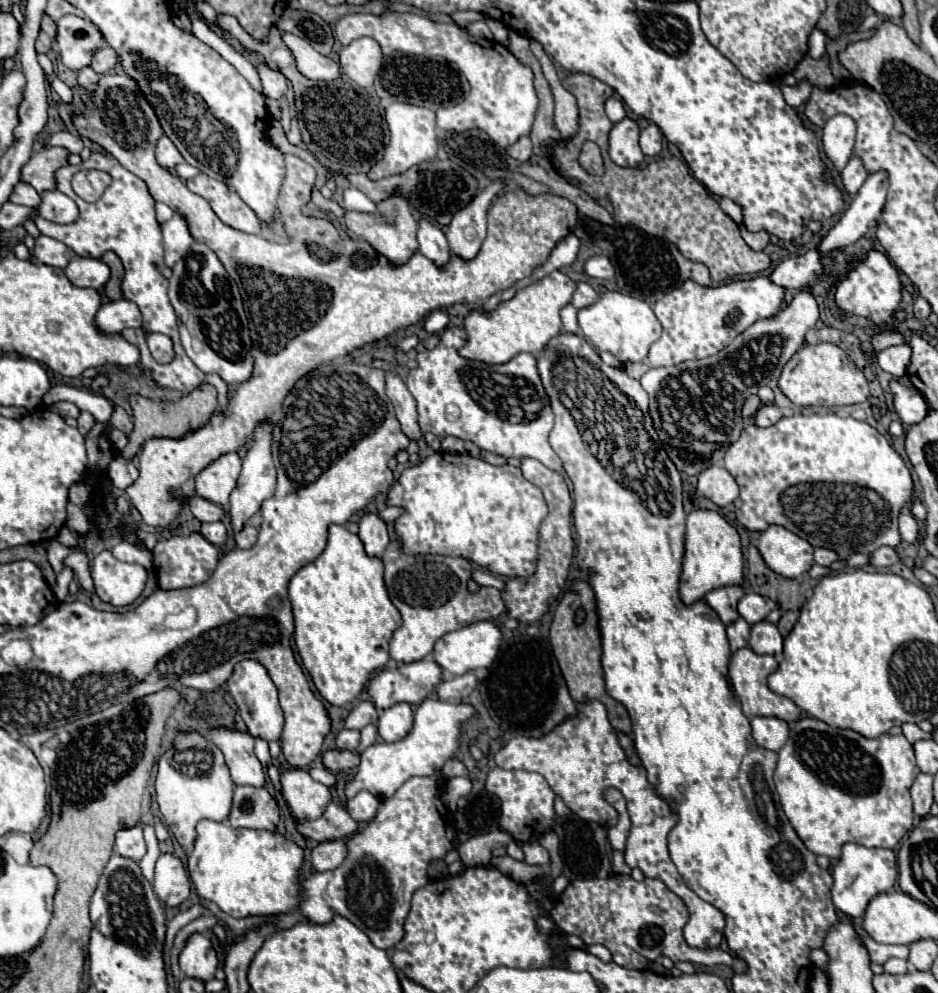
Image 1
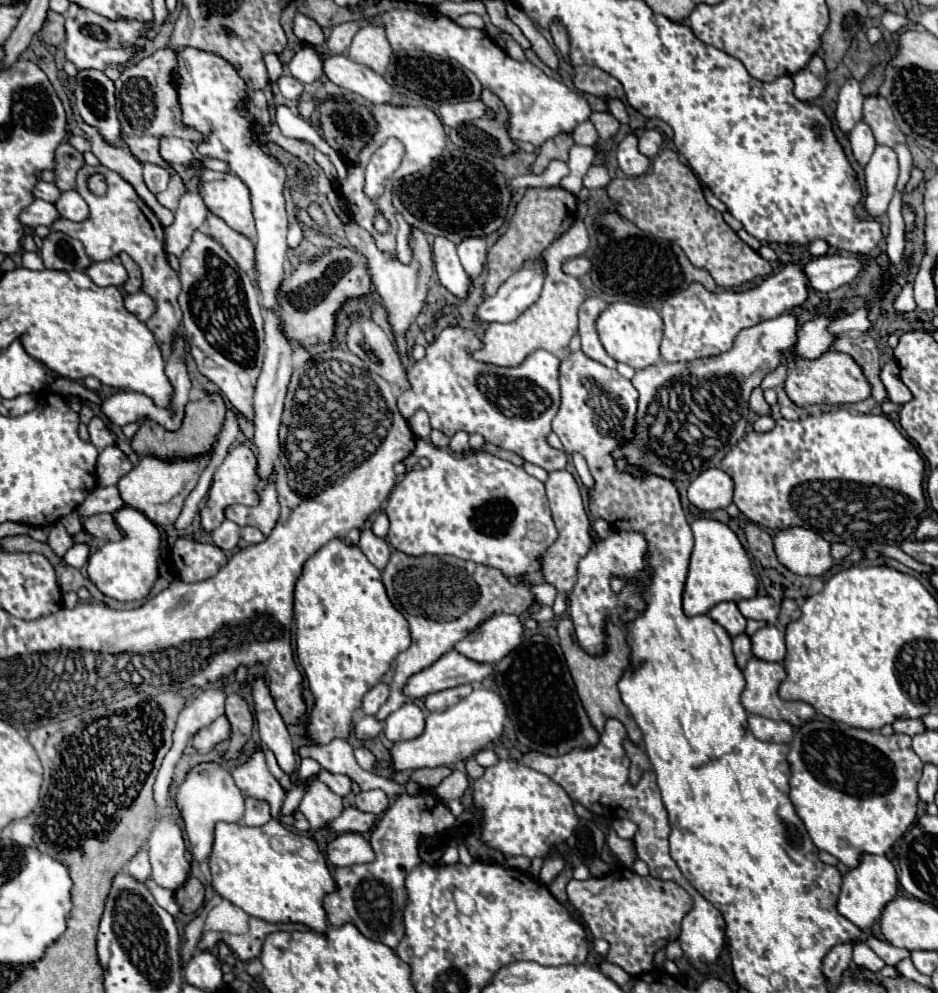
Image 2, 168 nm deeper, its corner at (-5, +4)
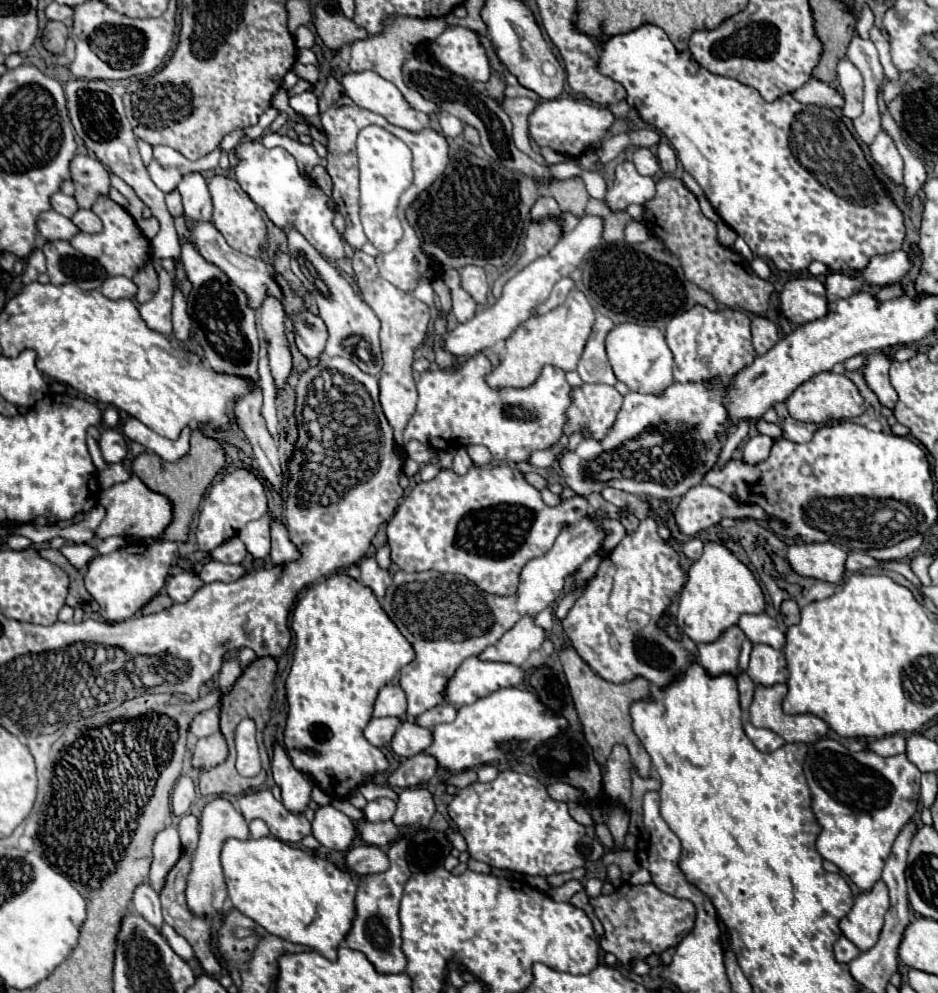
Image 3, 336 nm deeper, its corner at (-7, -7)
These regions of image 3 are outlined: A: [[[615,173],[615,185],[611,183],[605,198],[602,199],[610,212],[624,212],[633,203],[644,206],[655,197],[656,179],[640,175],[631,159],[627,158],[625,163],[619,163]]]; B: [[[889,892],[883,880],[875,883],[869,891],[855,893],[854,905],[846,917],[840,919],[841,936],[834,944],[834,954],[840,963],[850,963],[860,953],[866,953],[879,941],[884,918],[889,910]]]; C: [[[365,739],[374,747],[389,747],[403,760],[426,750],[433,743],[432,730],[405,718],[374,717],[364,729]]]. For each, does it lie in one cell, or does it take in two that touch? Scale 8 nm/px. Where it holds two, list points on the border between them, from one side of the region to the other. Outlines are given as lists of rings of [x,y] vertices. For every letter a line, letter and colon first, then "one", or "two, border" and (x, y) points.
A: one
B: two, border (841, 934), (851, 943), (860, 952)
C: two, border (403, 720), (392, 736), (389, 746)

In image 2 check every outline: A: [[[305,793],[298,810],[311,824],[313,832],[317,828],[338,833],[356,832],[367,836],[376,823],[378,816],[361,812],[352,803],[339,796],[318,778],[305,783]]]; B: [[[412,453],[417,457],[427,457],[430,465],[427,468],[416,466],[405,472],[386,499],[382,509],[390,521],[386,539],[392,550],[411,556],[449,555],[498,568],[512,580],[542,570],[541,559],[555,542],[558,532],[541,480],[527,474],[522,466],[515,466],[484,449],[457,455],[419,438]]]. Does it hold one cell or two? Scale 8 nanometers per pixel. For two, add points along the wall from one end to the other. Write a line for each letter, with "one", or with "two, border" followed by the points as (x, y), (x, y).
A: two, border (345, 803), (338, 816), (331, 819), (325, 825), (325, 829)
B: one

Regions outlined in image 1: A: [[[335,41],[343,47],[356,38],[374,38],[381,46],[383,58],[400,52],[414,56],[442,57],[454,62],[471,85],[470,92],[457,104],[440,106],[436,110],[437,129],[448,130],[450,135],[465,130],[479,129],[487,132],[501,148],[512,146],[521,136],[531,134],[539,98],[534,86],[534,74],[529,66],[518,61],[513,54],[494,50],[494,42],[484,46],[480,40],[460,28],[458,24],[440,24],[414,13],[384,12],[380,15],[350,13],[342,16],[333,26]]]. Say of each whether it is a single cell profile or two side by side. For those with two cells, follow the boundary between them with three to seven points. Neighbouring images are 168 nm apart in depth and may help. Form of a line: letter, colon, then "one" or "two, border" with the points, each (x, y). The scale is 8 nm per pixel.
A: one

